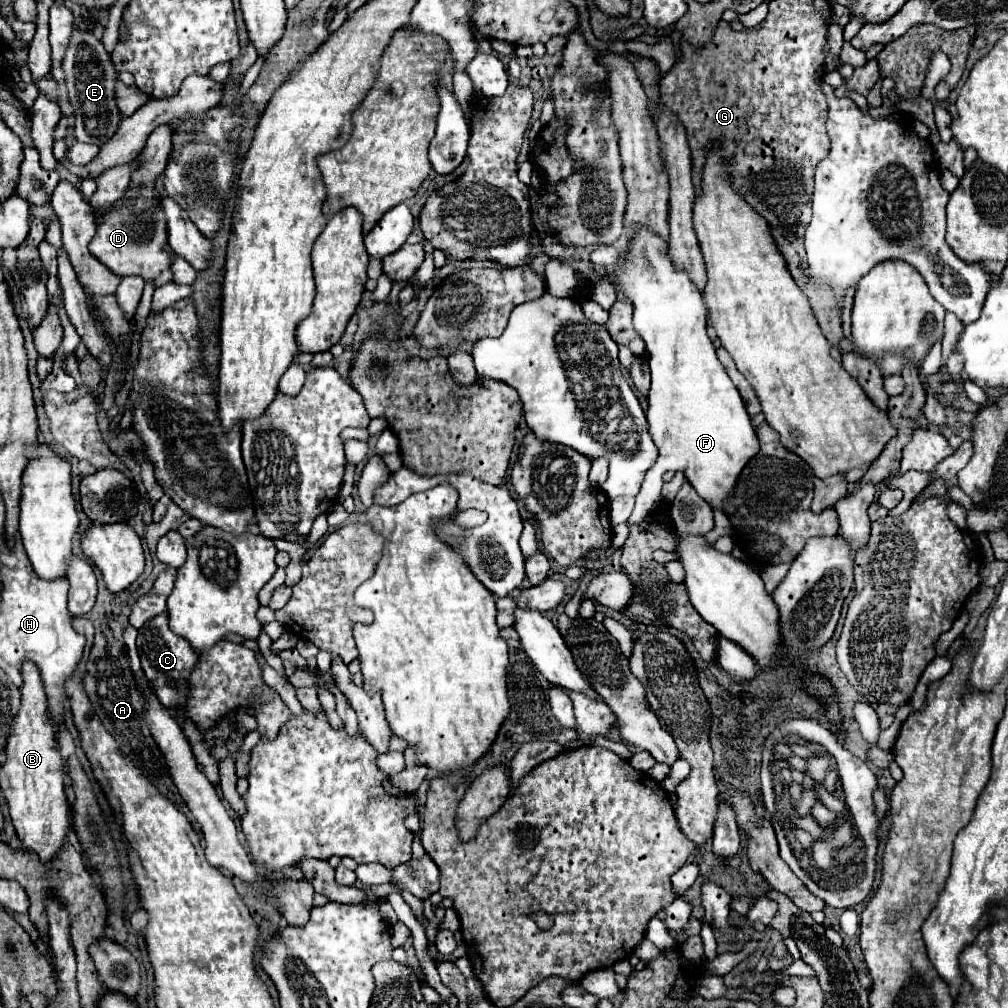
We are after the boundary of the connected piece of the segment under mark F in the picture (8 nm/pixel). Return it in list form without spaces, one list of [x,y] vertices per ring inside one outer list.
[[[635,224],[635,234],[627,244],[627,252],[621,252],[617,268],[609,276],[617,284],[617,290],[623,294],[623,298],[633,304],[633,328],[645,340],[647,346],[645,356],[651,366],[647,422],[649,434],[655,446],[659,448],[659,458],[645,474],[641,492],[637,494],[635,508],[627,520],[627,526],[643,522],[645,516],[654,512],[661,504],[662,476],[667,470],[683,472],[703,500],[727,512],[723,500],[733,490],[743,466],[759,452],[759,440],[755,436],[749,414],[735,384],[727,376],[723,364],[715,354],[715,346],[707,336],[707,308],[703,294],[695,288],[687,272],[675,268],[665,240],[641,224]]]

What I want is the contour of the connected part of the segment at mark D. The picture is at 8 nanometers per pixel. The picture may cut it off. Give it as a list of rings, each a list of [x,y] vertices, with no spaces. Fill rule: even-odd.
[[[161,124],[151,132],[147,144],[141,152],[143,160],[137,172],[131,178],[131,184],[123,196],[123,206],[115,212],[103,216],[97,224],[97,234],[89,244],[89,252],[105,264],[117,276],[141,276],[143,280],[155,280],[155,286],[169,282],[171,276],[171,260],[167,252],[163,252],[163,244],[167,242],[165,218],[159,208],[159,200],[153,196],[155,178],[165,170],[167,156],[173,150],[173,132],[169,124]]]

